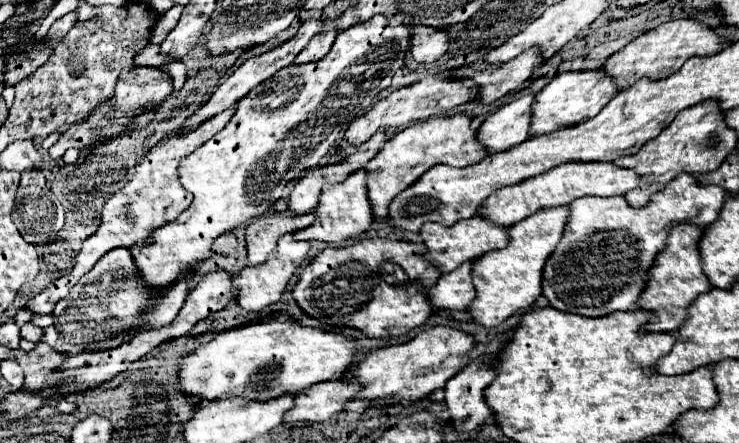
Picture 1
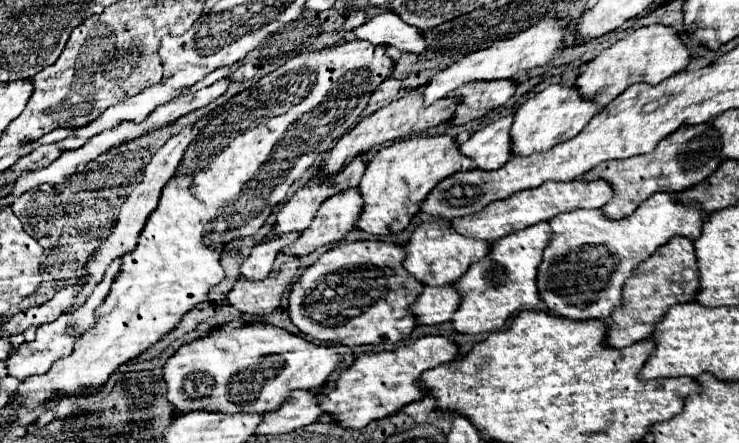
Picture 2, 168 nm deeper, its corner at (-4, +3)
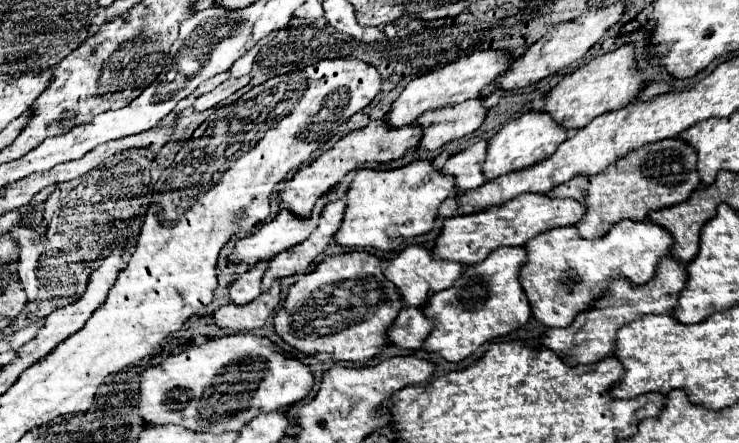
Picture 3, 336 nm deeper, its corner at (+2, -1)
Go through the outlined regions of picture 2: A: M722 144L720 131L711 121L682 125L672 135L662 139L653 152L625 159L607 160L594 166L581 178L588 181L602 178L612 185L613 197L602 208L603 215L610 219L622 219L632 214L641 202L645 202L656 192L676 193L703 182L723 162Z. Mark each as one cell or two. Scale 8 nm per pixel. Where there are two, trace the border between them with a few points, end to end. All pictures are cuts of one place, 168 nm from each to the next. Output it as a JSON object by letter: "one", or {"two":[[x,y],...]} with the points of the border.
{"A":"one"}

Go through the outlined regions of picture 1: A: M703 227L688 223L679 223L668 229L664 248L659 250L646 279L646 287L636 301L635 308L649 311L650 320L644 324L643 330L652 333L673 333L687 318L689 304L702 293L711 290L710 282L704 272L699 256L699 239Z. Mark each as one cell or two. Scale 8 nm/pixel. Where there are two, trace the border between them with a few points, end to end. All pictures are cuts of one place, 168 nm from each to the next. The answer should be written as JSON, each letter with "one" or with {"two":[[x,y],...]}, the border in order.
{"A":"one"}

